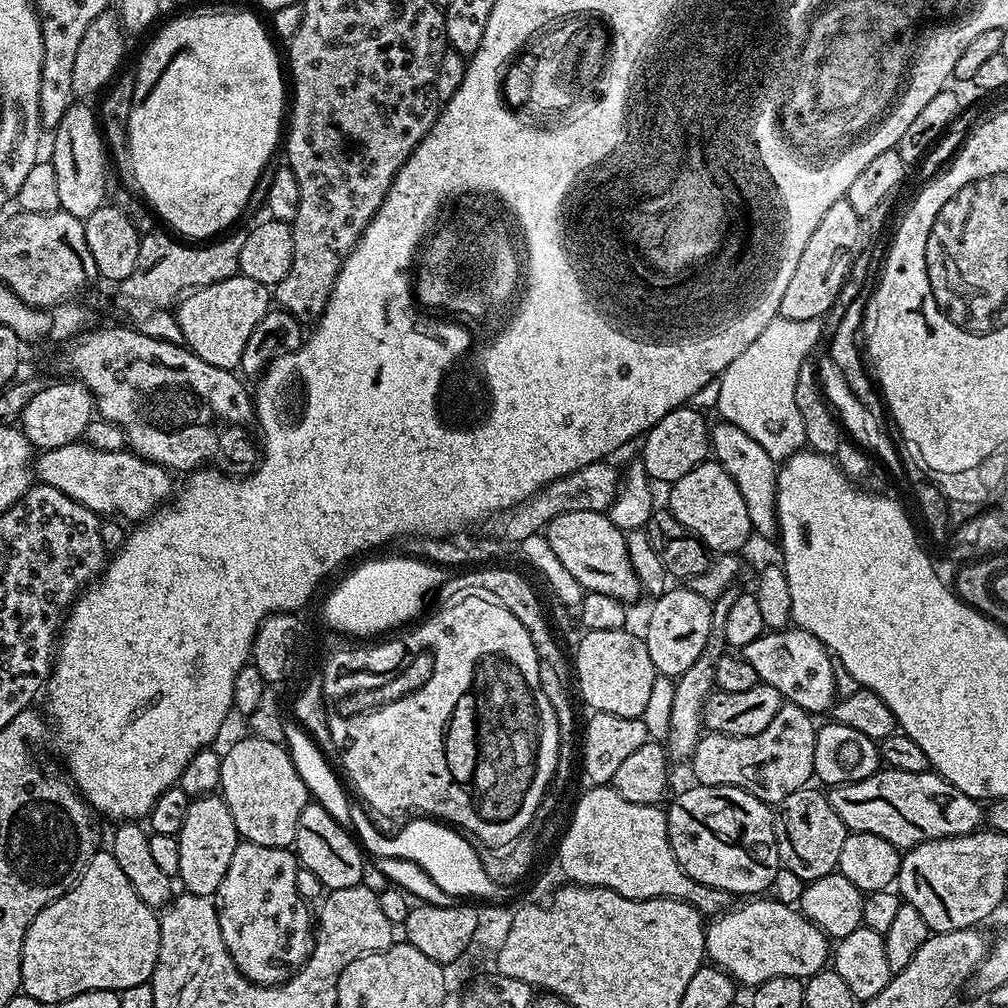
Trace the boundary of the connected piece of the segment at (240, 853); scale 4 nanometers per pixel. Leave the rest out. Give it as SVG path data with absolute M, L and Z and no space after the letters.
M247 842L237 843L234 850L234 858L230 858L230 867L226 869L226 874L222 877L222 886L218 886L214 903L218 914L218 926L222 930L222 942L226 942L226 950L230 958L238 966L238 970L248 980L253 980L256 984L278 984L288 979L290 969L308 959L310 951L310 924L308 928L308 908L304 905L304 900L300 897L300 884L296 881L296 875L301 875L302 868L298 863L295 851L286 848L275 848L274 846L258 846Z

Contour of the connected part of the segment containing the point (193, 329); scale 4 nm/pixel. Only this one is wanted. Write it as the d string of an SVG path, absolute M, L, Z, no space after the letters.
M239 274L187 293L174 308L176 324L184 335L183 343L195 356L202 358L202 362L229 370L239 365L242 350L246 350L246 342L250 334L254 334L254 326L258 326L269 311L269 285L259 284L254 282L254 278Z

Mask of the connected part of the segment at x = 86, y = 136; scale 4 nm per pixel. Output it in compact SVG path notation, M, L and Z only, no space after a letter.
M73 102L54 129L50 159L54 175L58 177L58 202L61 209L81 218L94 214L105 204L110 179L110 160L106 155L104 137L100 131L98 116L87 108L87 103Z

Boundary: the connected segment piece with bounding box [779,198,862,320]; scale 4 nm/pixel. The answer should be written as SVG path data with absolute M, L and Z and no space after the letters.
M847 198L836 201L830 210L826 210L814 234L810 234L810 242L802 249L802 258L798 258L798 267L786 285L786 294L782 294L779 315L788 319L820 320L830 310L861 250L860 224L862 218Z

